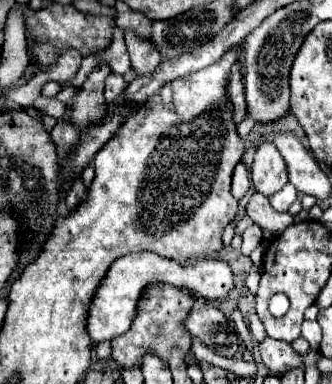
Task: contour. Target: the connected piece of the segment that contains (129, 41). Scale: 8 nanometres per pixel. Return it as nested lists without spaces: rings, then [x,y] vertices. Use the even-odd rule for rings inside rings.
[[[128,31],[124,35],[124,39],[126,39],[126,45],[128,45],[132,71],[138,77],[150,75],[158,67],[158,63],[160,63],[160,55],[158,55],[156,47],[152,45],[152,41],[138,37],[134,31]]]

